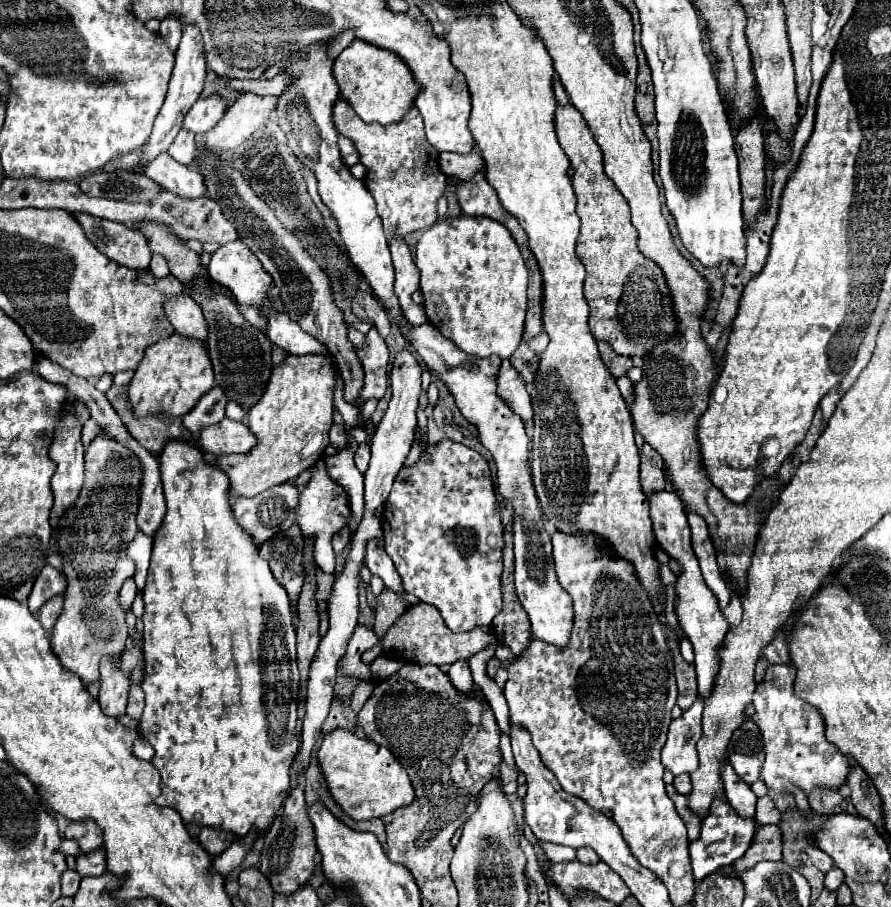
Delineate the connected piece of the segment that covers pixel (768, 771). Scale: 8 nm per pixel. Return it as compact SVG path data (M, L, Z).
M769 664L765 678L761 684L757 684L753 696L753 722L759 726L765 742L761 780L775 794L795 794L795 790L803 790L805 796L811 796L813 788L839 790L843 784L847 784L853 764L825 738L821 712L795 696L793 680L795 668L791 664Z

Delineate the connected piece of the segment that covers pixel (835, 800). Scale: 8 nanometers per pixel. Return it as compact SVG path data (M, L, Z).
M813 792L813 800L809 800L809 806L815 814L827 816L841 804L841 800L843 796L839 792Z

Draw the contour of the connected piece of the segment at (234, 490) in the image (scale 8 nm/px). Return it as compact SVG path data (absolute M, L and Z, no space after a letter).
M287 354L281 364L273 368L265 396L249 410L249 428L257 436L257 446L247 454L221 456L215 464L227 472L231 480L231 496L257 496L271 486L297 478L305 468L313 466L329 444L329 428L333 426L333 392L337 384L337 368L323 354Z

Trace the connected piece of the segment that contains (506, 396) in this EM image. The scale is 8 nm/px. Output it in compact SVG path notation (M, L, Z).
M502 360L497 372L497 396L517 414L521 416L525 428L533 424L533 404L531 396L525 390L523 380L509 360Z

